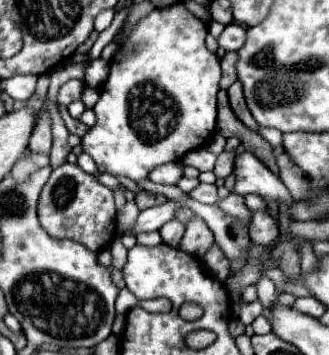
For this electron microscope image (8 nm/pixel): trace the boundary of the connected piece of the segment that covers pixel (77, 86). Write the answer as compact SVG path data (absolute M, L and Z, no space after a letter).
M69 80L67 84L63 84L63 86L61 86L57 102L59 102L59 104L69 106L73 100L79 100L79 98L81 98L83 88L85 88L85 84L83 84L81 80Z

